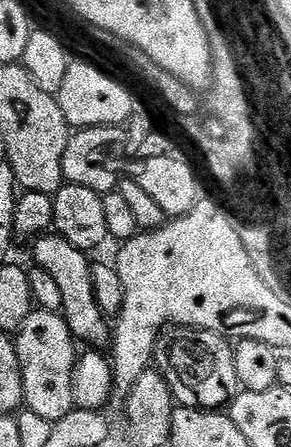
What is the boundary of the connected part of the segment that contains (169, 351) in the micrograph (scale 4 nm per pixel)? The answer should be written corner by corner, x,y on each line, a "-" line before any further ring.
169,327
156,341
154,365
166,379
173,398
186,409
223,410
240,389
238,371
234,371
234,345
222,333

